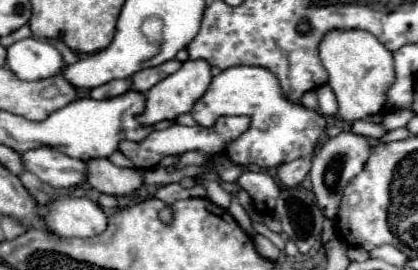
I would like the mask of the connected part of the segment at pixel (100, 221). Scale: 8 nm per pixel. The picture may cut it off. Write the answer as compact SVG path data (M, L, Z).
M65 197L47 205L43 221L55 235L87 239L101 235L107 229L109 217L101 205L87 197Z

